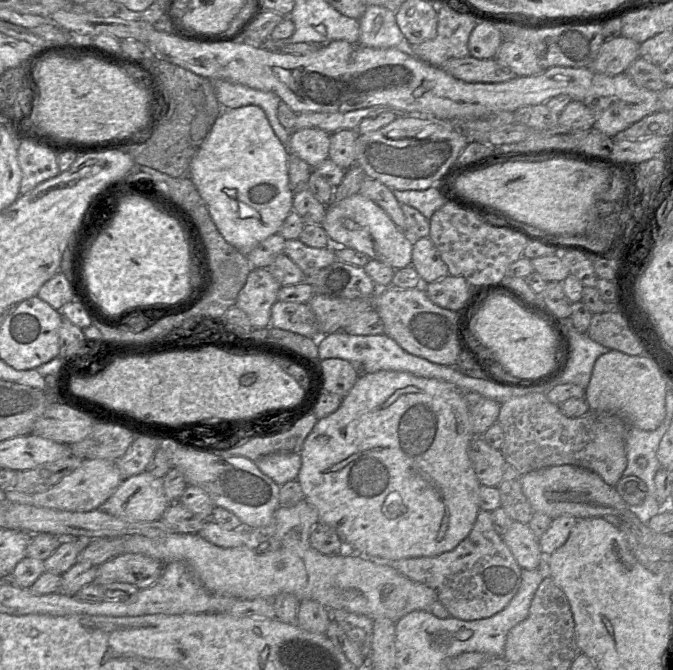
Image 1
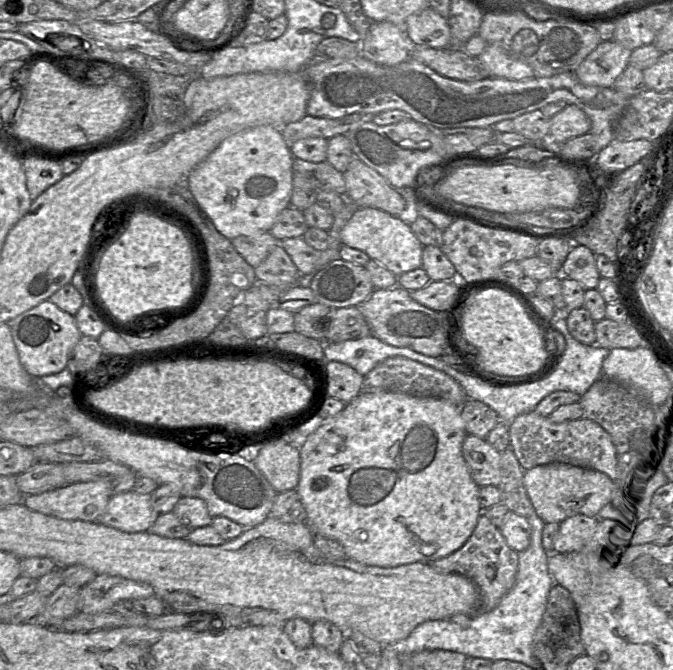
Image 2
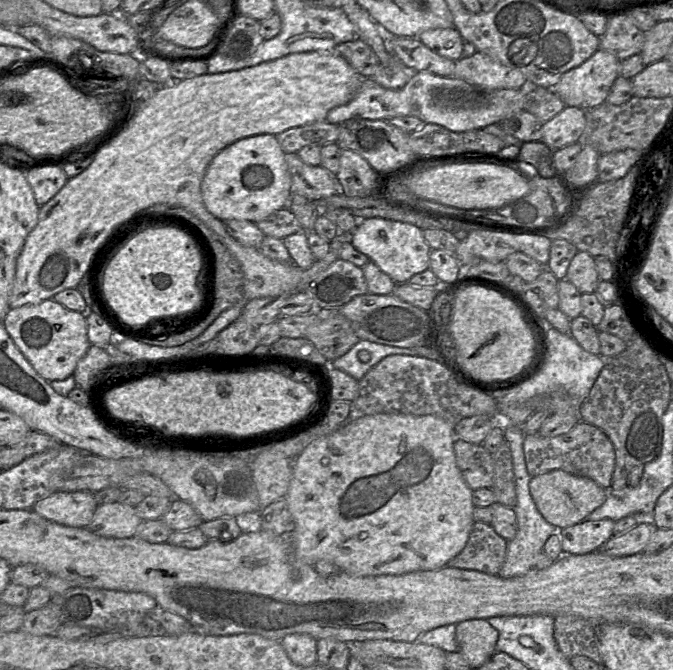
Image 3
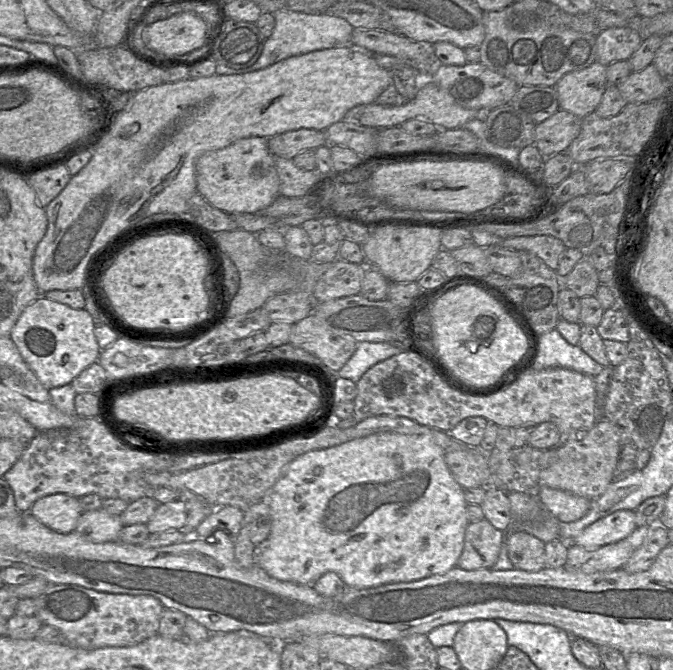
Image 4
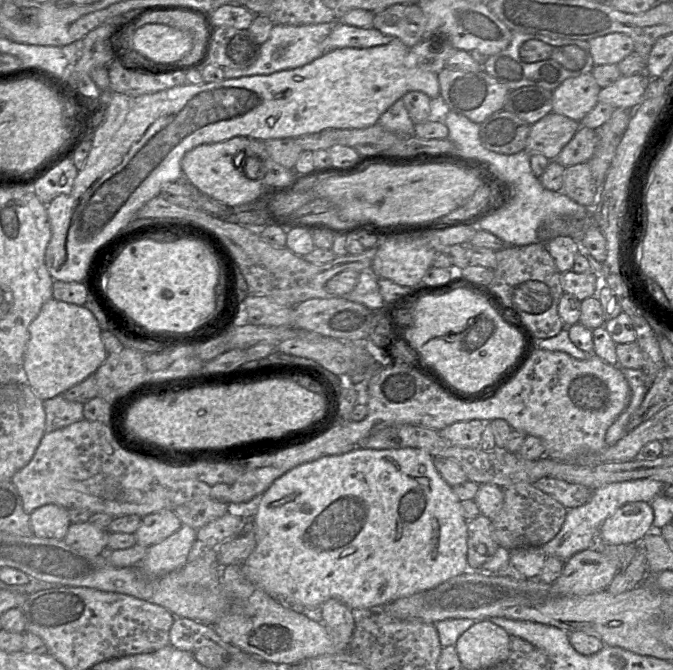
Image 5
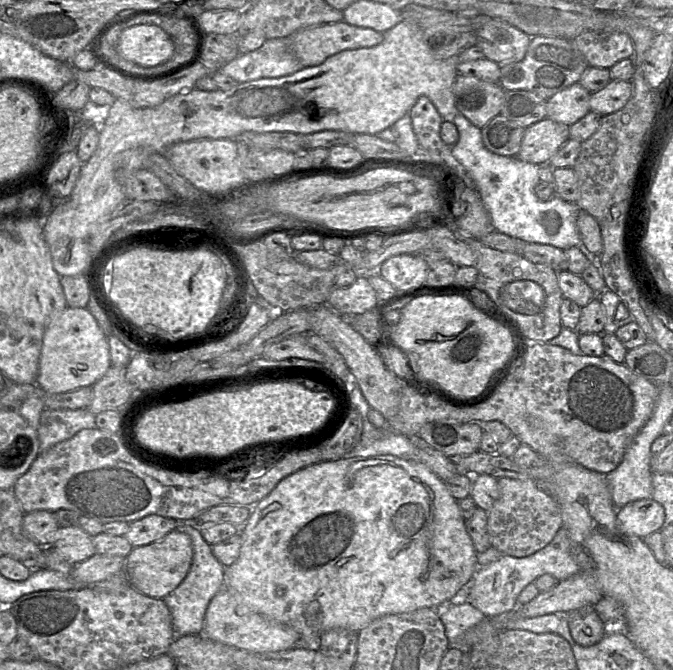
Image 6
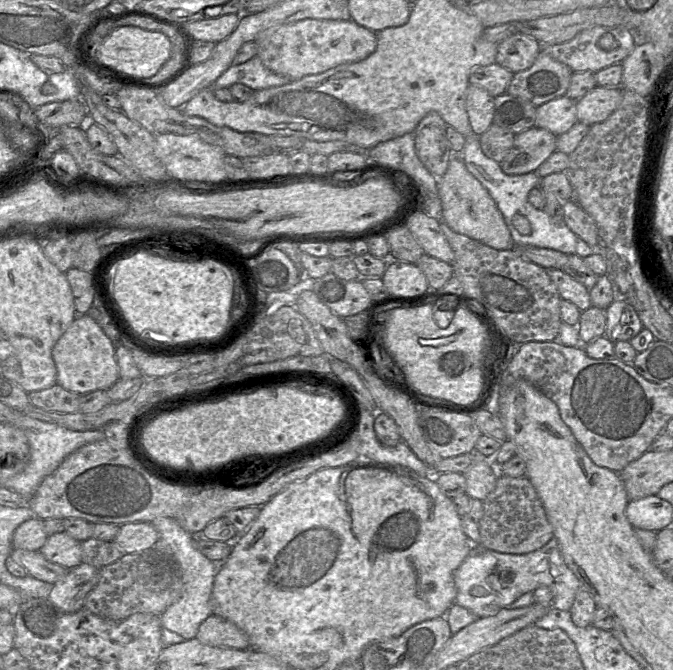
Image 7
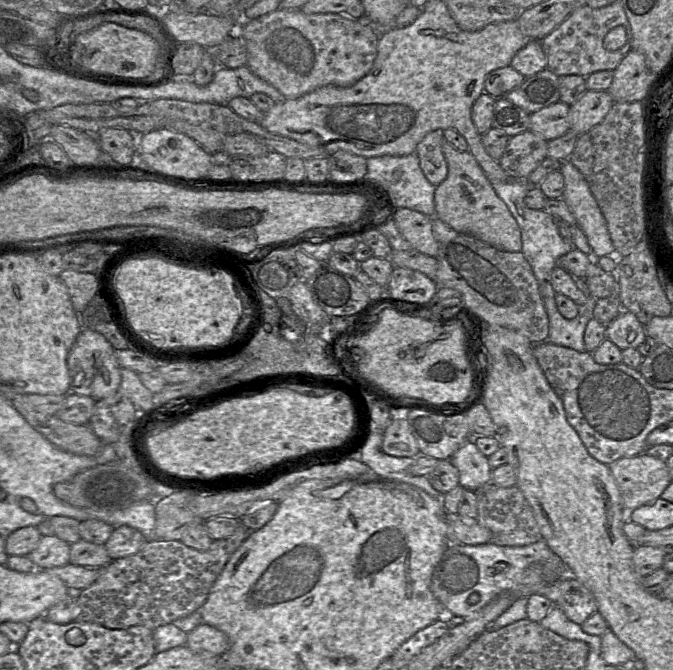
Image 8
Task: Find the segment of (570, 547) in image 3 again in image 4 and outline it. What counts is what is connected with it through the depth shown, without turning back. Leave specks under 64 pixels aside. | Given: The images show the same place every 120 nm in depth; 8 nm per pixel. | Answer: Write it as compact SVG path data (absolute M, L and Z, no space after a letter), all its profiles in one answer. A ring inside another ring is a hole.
M618 510L586 527L572 543L596 549L626 538L637 527L634 510Z

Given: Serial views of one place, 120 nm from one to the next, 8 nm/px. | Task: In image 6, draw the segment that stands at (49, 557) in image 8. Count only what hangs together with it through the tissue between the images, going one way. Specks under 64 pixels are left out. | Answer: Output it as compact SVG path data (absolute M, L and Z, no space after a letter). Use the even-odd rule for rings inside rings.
M79 526L60 527L53 536L52 547L67 562L77 565L96 554L92 537Z

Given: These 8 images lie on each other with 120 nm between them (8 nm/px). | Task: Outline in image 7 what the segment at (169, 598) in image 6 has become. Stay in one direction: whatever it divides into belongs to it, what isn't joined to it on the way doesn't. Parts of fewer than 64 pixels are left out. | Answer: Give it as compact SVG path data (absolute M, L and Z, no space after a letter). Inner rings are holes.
M162 517L159 522L161 538L153 548L160 551L158 554L166 554L177 563L183 582L183 593L161 615L161 626L190 640L196 637L200 624L212 614L212 589L219 564L197 549L196 536L187 532L175 519Z

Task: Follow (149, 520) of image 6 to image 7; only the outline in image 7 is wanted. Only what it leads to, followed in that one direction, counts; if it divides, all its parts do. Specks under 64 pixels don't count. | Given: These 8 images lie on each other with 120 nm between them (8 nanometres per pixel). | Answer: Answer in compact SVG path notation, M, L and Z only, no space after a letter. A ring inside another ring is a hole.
M134 522L119 526L113 542L123 555L150 550L158 540L159 533L151 522Z

